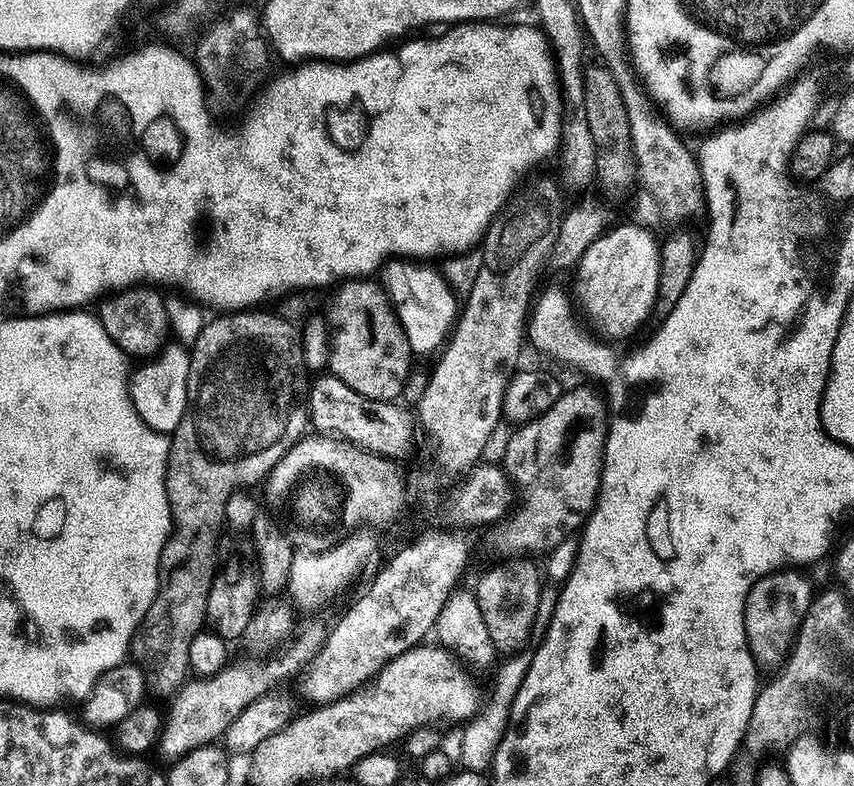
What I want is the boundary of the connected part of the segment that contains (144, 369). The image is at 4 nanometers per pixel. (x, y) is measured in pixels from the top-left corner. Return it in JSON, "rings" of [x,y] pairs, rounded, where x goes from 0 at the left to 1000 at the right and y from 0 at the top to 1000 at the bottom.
{"rings":[[[201,435],[151,477],[148,490],[156,525],[174,548],[200,552],[215,531],[220,515],[221,455],[221,447],[214,439]]]}

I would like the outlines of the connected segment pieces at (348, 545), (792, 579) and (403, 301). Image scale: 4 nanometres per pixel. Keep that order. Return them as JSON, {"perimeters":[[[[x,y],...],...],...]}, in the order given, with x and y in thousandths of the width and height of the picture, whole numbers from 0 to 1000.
{"perimeters":[[[[431,669],[413,673],[389,698],[363,700],[361,695],[345,698],[336,747],[341,762],[351,774],[375,774],[397,753],[405,752],[443,697],[443,687],[434,674],[438,676]]],[[[927,720],[905,725],[883,740],[875,762],[874,812],[886,846],[917,846],[923,838],[932,808],[953,760],[951,743],[940,733],[940,726]]],[[[480,328],[458,330],[459,341],[453,336],[450,337],[448,341],[454,346],[454,351],[445,351],[445,361],[463,393],[464,403],[477,430],[479,443],[484,452],[492,453],[492,450],[506,449],[519,438],[534,407],[536,387],[532,377],[533,370],[525,356],[521,358],[515,347],[508,346],[493,332],[487,331],[487,341],[482,341],[484,332]]]]}

